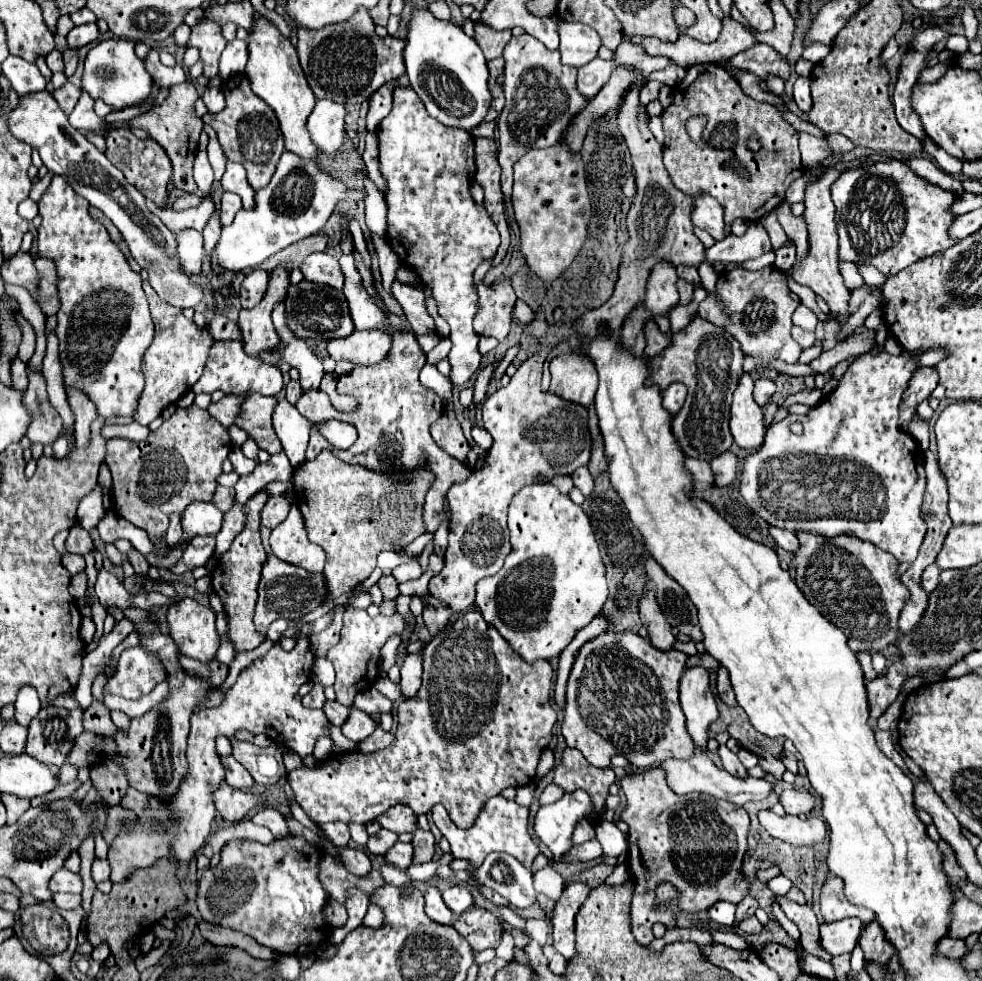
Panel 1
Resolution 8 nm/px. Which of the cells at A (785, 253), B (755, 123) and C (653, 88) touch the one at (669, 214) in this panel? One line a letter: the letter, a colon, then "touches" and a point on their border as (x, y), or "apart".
A: apart
B: touches (670, 176)
C: touches (639, 96)

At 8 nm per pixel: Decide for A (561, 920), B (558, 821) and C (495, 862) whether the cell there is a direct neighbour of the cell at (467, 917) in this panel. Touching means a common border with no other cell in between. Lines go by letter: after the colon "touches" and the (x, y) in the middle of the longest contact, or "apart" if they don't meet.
A: apart
B: apart
C: apart

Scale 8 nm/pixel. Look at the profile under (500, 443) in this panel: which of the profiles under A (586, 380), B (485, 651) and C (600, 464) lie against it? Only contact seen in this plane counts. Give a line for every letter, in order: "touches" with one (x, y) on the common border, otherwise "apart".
A: touches (568, 400)
B: touches (450, 624)
C: touches (590, 436)

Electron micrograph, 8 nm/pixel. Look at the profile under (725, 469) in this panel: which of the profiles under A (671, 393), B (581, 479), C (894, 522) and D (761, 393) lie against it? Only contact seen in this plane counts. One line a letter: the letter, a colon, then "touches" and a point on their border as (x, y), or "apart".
A: apart
B: apart
C: touches (739, 469)
D: apart

